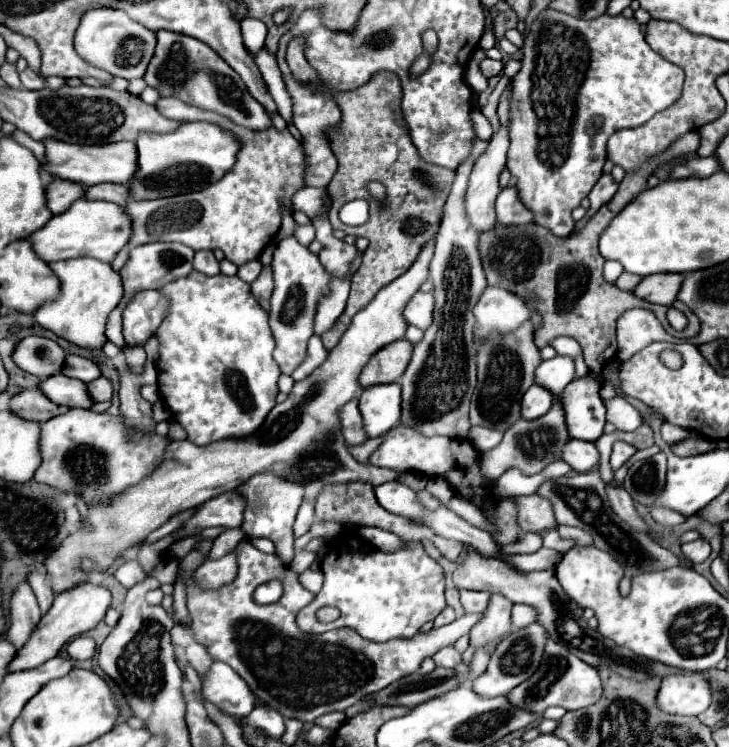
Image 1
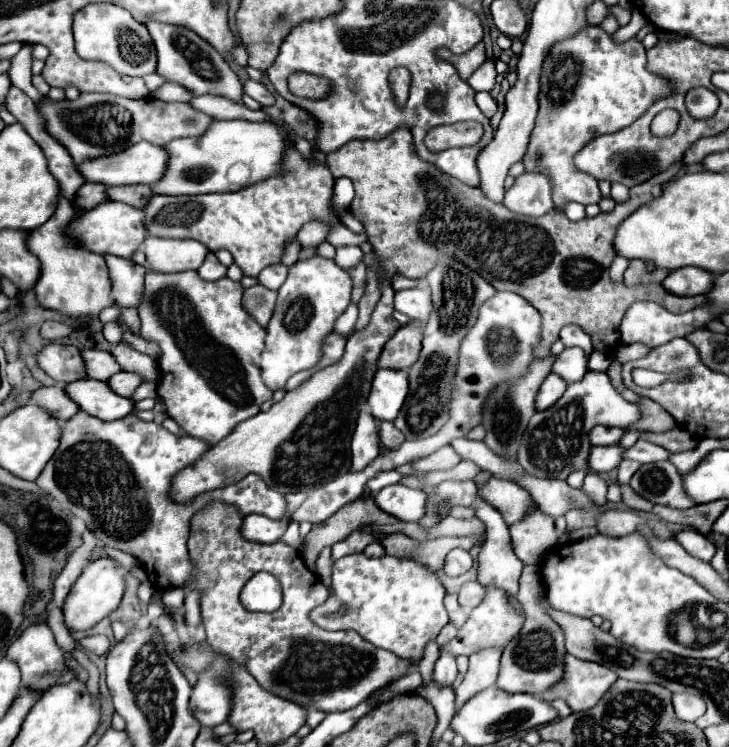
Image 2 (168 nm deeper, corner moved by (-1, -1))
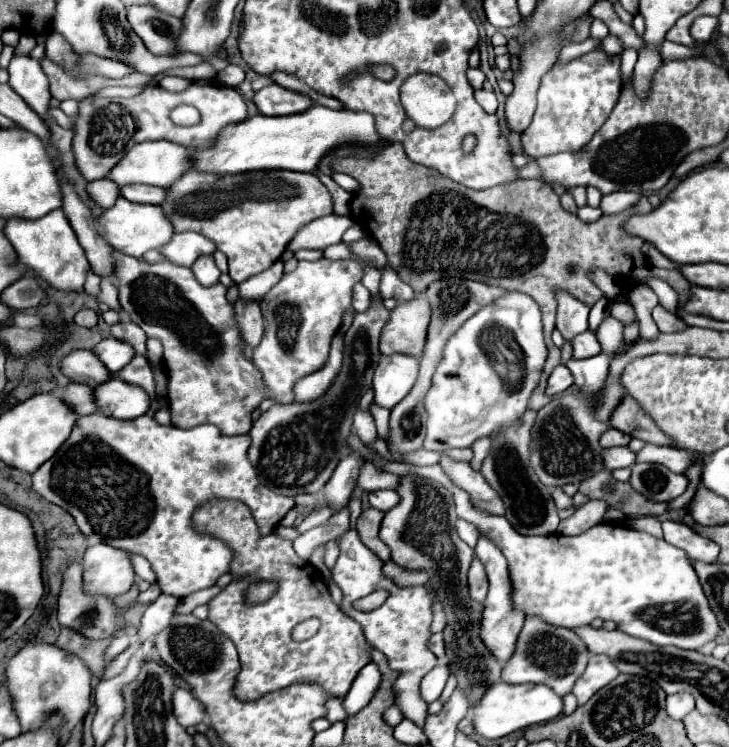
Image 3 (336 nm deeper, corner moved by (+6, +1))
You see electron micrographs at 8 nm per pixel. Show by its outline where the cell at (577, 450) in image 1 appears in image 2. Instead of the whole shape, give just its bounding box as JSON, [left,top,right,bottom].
[588,446,622,472]

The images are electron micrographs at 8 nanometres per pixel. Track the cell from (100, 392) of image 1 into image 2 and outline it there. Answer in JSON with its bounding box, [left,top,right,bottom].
[108,372,142,396]

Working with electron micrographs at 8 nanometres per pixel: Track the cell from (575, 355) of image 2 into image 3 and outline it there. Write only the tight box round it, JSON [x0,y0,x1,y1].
[573,330,601,360]

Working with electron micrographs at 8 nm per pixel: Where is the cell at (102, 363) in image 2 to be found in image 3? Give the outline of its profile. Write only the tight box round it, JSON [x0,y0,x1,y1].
[93,336,135,372]

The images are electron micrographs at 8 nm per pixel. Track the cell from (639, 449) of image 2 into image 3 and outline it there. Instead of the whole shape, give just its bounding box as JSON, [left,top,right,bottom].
[637,444,701,474]

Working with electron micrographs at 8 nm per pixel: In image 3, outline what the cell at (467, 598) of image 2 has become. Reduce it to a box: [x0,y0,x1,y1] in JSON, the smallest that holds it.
[469,558,489,602]

